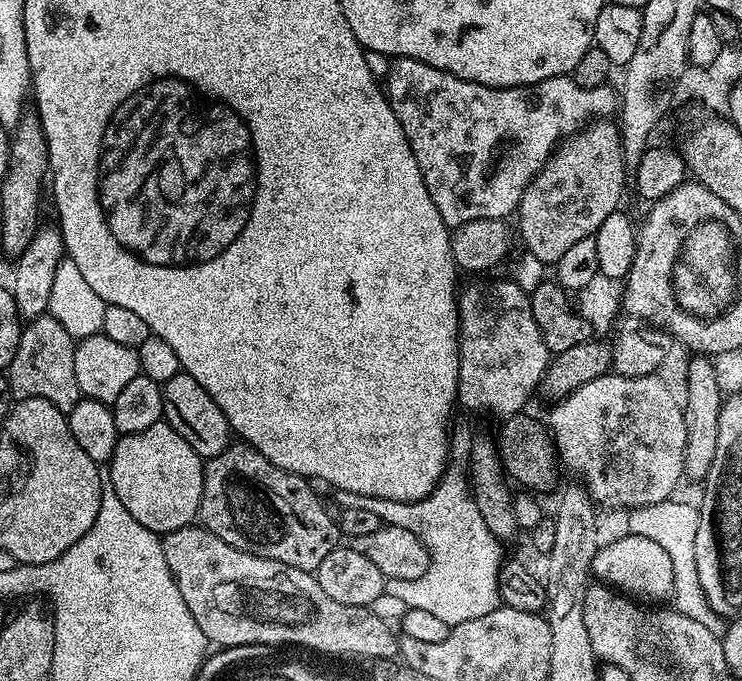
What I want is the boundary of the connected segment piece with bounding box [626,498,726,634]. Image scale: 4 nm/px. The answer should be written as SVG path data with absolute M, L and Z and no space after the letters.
M669 498L662 502L654 502L641 508L631 509L626 516L627 531L634 536L650 538L654 542L658 542L658 546L662 546L662 550L666 550L666 555L670 557L670 563L674 566L674 590L670 597L671 607L677 612L686 614L686 618L694 618L694 622L702 622L702 626L706 626L706 630L717 634L723 633L726 627L725 617L717 614L710 606L710 602L706 602L706 594L702 590L702 581L698 578L698 561L696 555L694 555L694 534L698 534L699 507L695 503L687 504L684 500L676 499Z

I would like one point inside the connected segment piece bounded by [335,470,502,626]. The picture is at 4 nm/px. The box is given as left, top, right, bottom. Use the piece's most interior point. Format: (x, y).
(462, 582)

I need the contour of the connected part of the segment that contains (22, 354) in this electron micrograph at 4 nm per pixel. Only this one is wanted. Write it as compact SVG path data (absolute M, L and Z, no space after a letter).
M47 314L29 319L23 325L18 342L18 354L6 370L10 390L16 400L46 398L63 413L69 412L82 398L78 378L74 378L74 350L76 344L70 334L53 316Z

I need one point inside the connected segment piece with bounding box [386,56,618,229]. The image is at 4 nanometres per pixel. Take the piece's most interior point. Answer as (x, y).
(478, 147)

